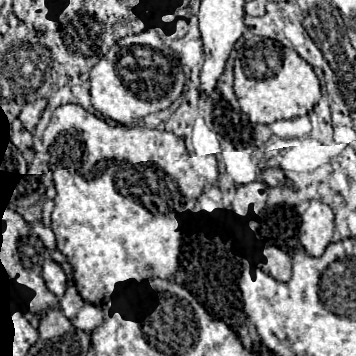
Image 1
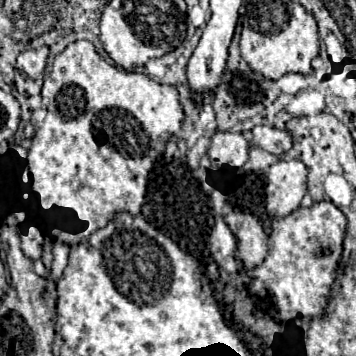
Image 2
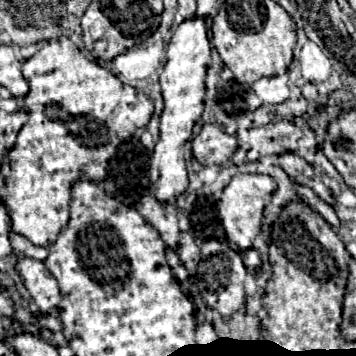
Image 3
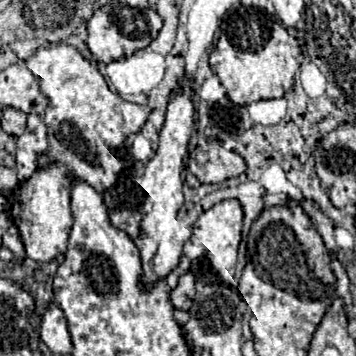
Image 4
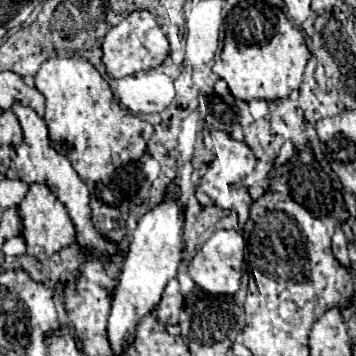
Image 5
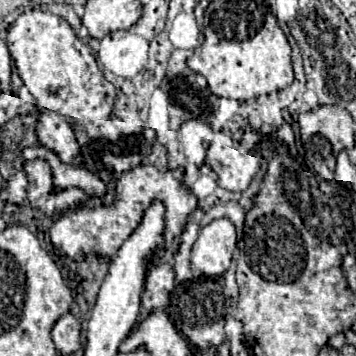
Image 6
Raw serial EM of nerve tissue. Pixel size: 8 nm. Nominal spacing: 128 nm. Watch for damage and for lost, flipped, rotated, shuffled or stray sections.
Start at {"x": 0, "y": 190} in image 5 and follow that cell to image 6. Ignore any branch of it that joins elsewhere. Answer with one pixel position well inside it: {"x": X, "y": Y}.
{"x": 66, "y": 176}

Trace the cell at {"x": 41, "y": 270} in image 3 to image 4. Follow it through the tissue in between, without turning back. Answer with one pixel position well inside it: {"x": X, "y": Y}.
{"x": 54, "y": 331}

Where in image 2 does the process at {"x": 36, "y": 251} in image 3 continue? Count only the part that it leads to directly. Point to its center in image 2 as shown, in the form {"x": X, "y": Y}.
{"x": 61, "y": 252}

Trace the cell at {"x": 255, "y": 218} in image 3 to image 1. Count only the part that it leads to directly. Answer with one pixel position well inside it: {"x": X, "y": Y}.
{"x": 317, "y": 228}

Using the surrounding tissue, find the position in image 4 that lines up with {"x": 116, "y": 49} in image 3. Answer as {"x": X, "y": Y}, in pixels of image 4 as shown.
{"x": 115, "y": 60}

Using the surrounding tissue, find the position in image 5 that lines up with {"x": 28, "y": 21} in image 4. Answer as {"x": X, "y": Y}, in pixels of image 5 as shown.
{"x": 39, "y": 41}

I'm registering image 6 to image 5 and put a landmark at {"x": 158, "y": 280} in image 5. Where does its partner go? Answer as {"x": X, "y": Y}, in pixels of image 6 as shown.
{"x": 155, "y": 256}

